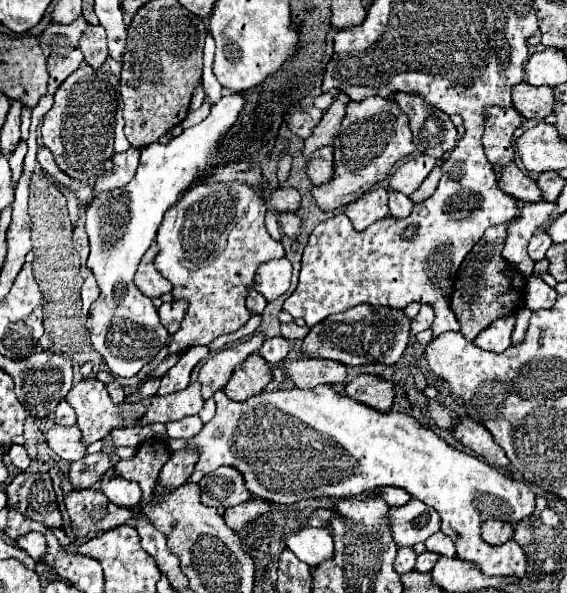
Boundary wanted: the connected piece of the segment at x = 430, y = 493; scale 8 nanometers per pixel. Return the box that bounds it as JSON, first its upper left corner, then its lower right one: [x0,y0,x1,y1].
[168,385,534,576]

